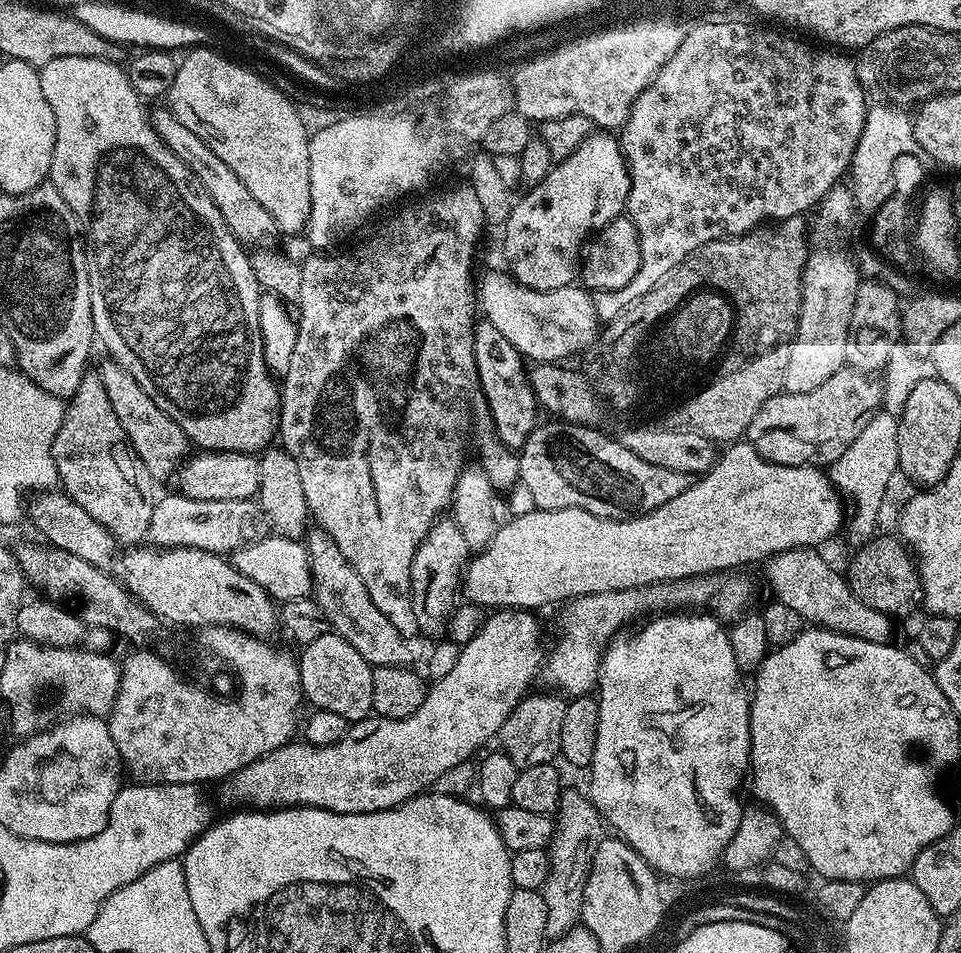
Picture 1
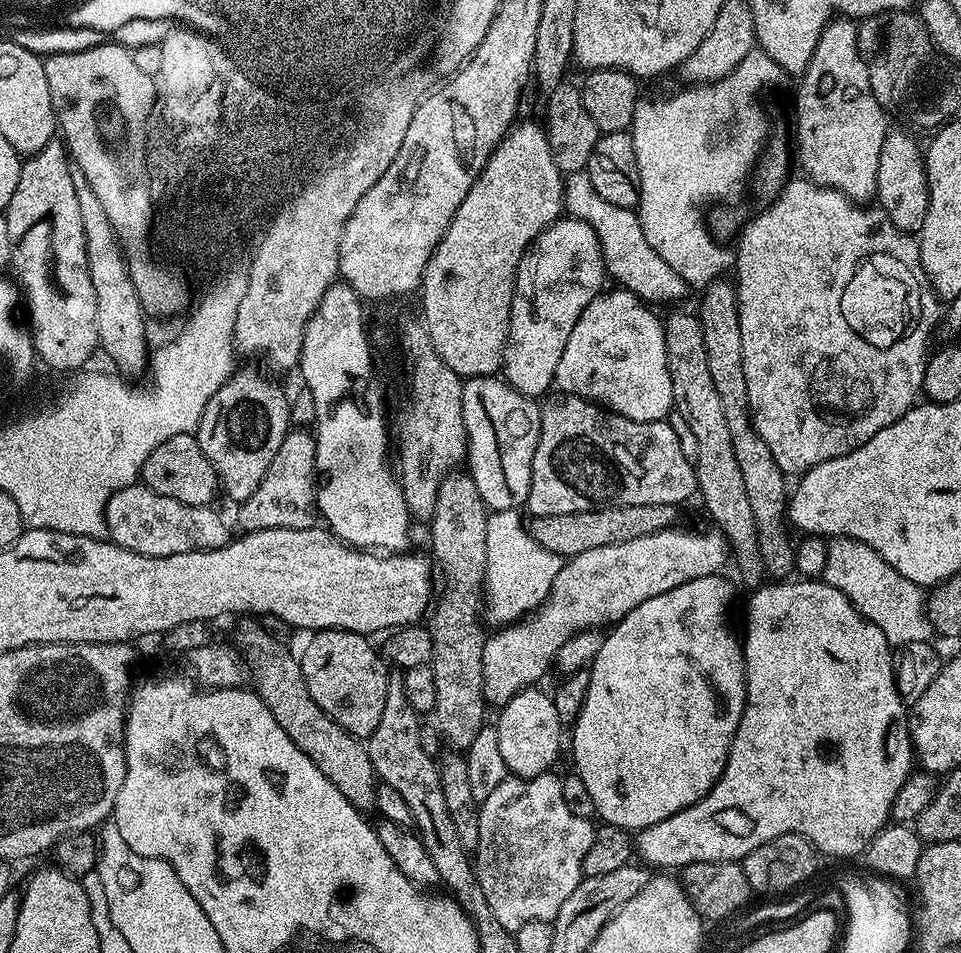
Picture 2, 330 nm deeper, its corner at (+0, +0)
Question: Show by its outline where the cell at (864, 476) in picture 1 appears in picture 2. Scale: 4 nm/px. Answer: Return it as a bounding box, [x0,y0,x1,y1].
[822,536,934,646]

